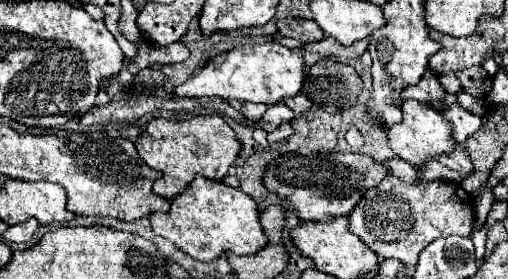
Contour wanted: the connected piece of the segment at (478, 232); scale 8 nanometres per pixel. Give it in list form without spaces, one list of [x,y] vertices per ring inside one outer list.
[[[482,225],[482,227],[474,227],[472,229],[472,243],[474,243],[474,249],[476,249],[476,259],[482,259],[484,257],[484,251],[486,251],[486,233],[488,233],[488,227]]]

